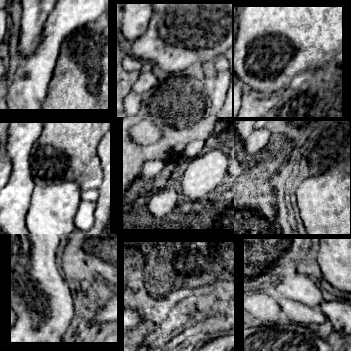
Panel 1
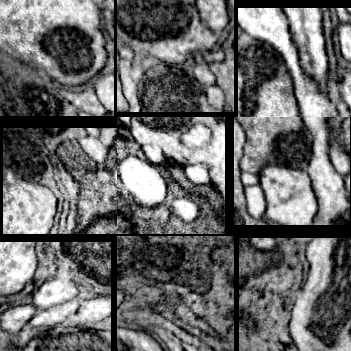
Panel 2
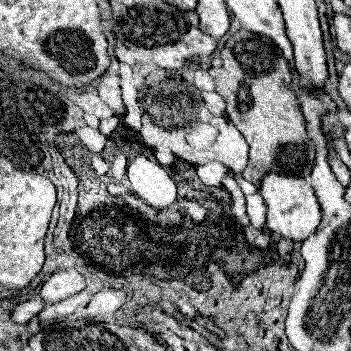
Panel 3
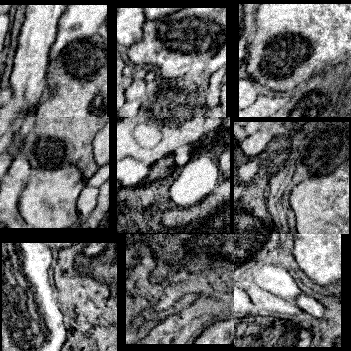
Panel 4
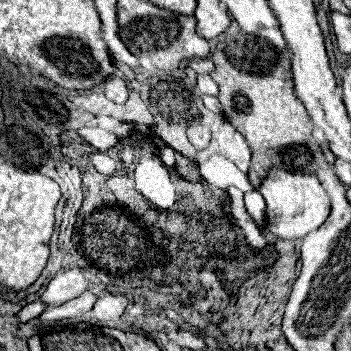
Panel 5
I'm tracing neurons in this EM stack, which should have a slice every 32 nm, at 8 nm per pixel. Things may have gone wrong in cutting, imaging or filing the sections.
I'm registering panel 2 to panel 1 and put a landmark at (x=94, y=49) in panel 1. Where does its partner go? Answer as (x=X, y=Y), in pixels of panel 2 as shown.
(x=250, y=65)

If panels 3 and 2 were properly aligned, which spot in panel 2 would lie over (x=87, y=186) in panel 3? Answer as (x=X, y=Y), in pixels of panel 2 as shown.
(x=89, y=196)

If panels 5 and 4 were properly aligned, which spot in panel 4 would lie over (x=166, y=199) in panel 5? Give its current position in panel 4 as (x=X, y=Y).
(x=181, y=197)

